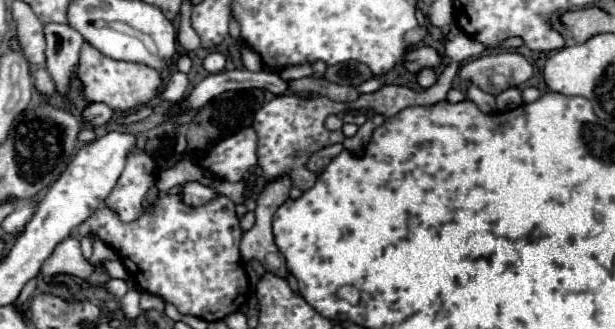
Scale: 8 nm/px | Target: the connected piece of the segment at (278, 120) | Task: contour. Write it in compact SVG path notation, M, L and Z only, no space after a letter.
M293 94L275 96L269 104L259 108L259 112L255 112L253 128L259 138L257 154L259 154L259 166L263 168L265 180L271 182L287 176L295 188L303 192L309 190L315 184L315 174L307 170L307 160L311 158L313 152L339 142L339 132L329 132L323 126L323 122L329 114L339 114L345 110L349 110L349 104L339 104L325 96L305 100Z

